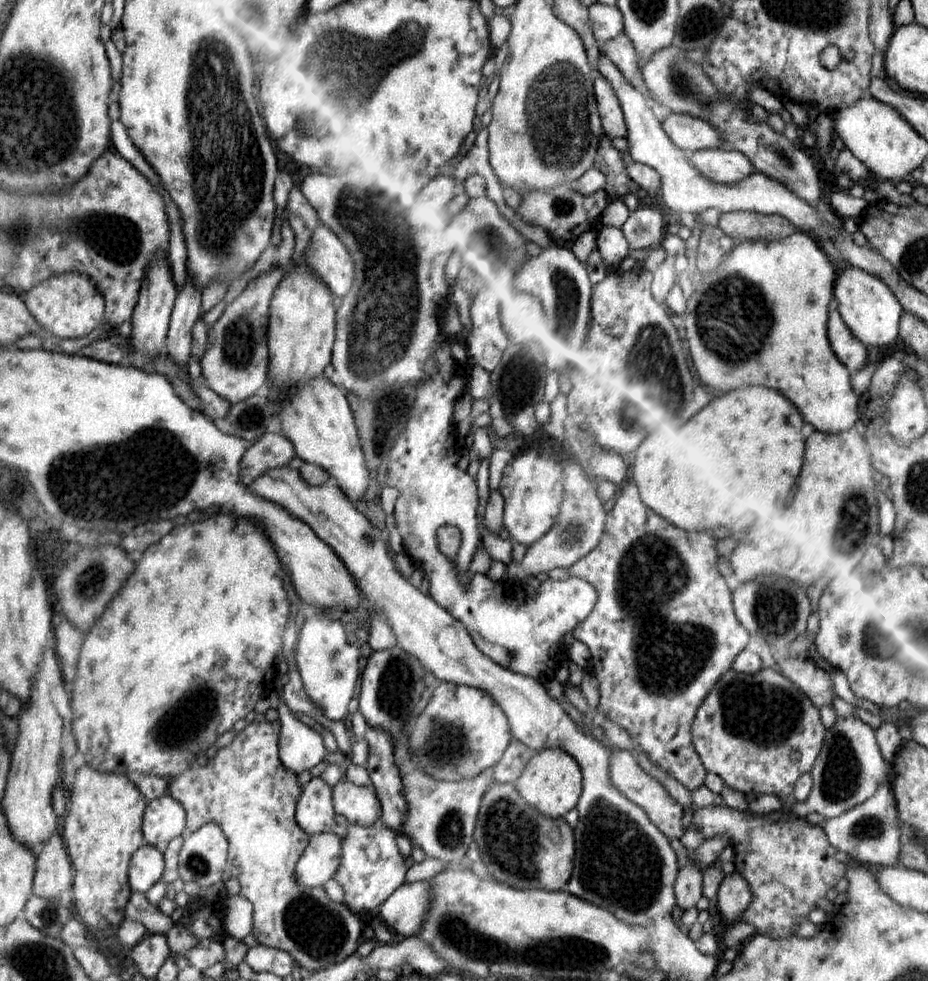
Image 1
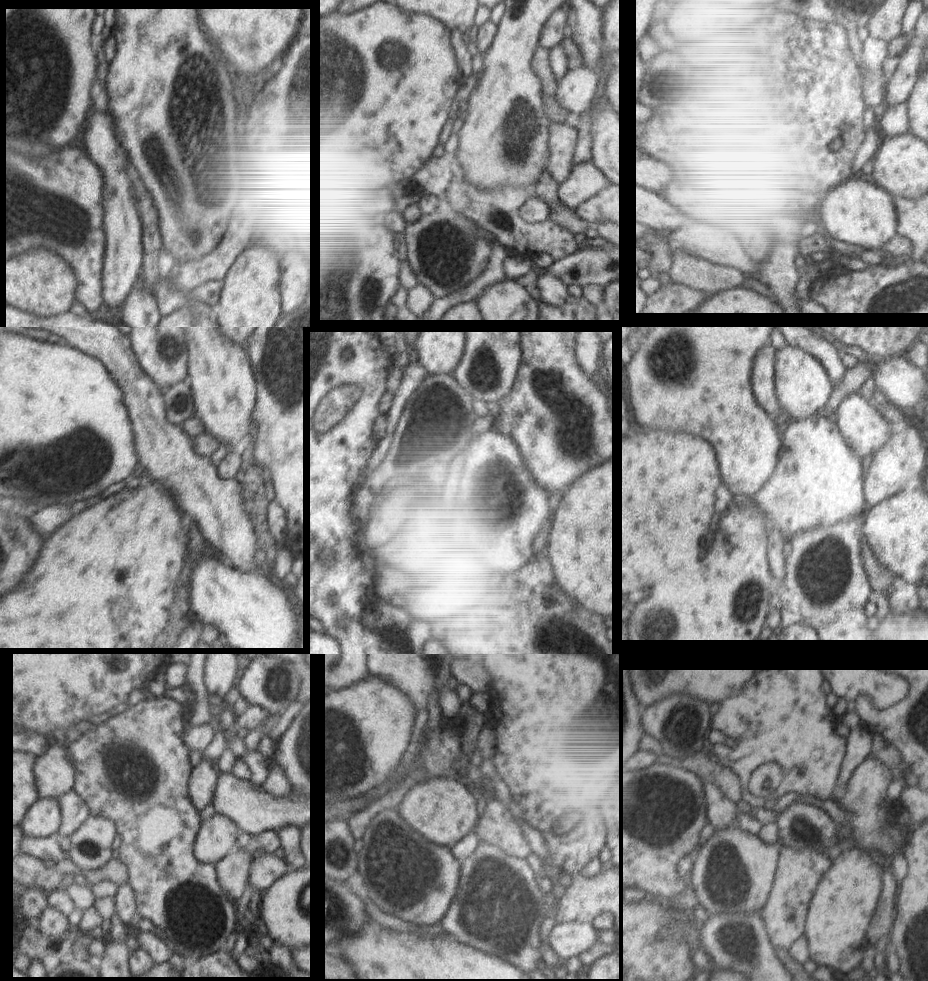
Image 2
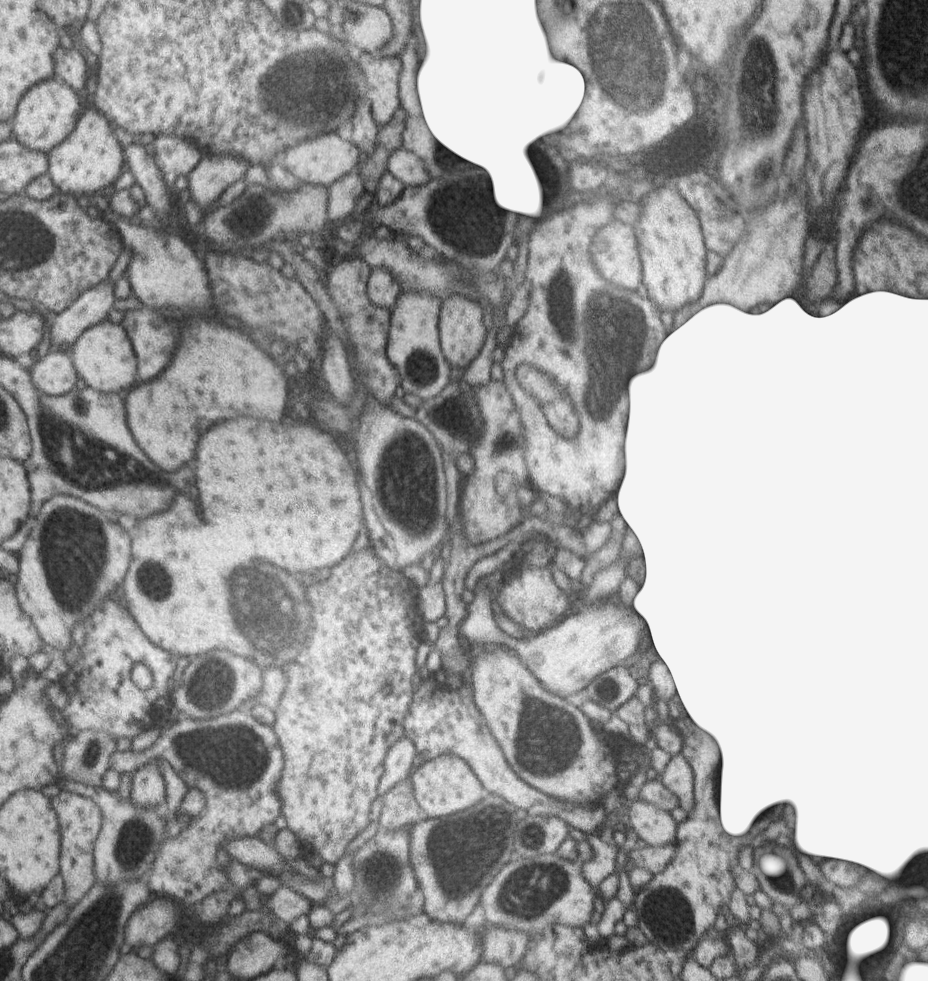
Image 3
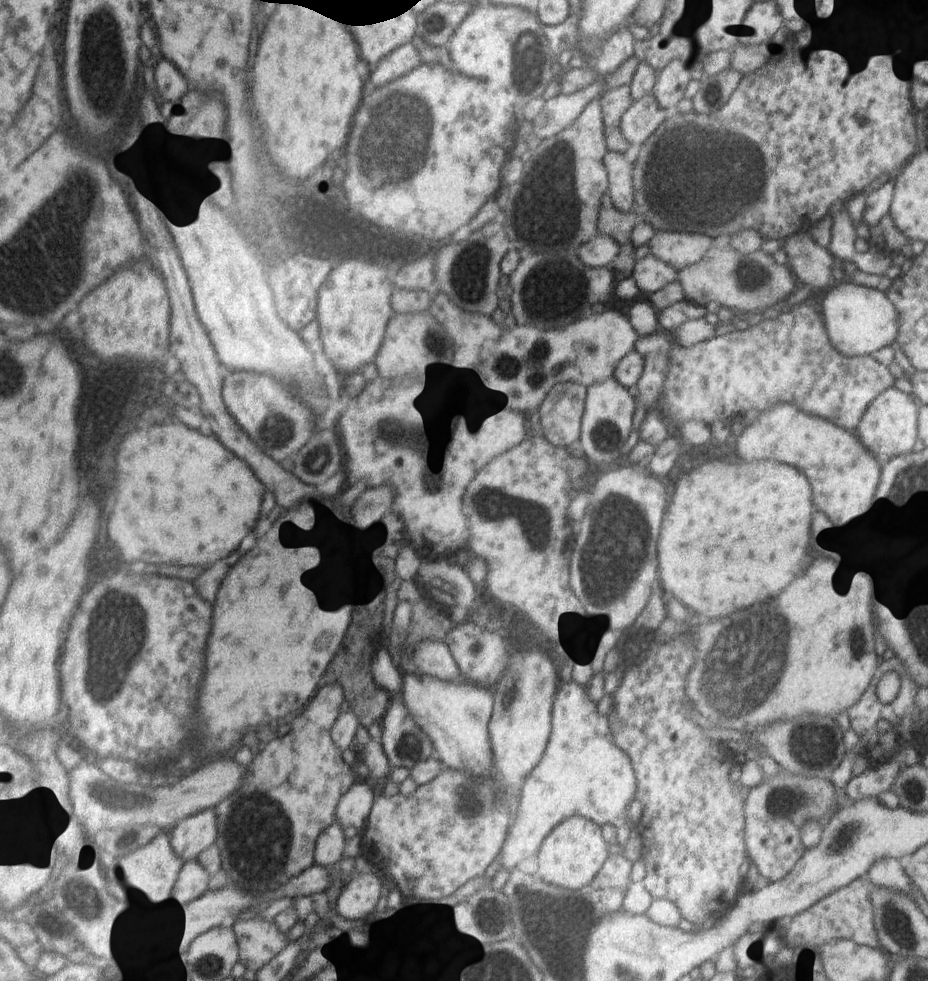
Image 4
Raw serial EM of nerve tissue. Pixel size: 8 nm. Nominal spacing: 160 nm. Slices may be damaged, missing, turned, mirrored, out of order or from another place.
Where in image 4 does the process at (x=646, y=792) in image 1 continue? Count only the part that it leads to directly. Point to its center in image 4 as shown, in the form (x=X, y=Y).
(x=615, y=872)

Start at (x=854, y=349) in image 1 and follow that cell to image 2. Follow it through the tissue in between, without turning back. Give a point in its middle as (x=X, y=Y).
(x=761, y=380)

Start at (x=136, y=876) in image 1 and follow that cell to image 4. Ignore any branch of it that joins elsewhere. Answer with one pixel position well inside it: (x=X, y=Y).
(x=193, y=880)

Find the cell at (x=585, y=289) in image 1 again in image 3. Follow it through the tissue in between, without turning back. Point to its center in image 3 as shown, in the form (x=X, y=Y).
(x=415, y=343)

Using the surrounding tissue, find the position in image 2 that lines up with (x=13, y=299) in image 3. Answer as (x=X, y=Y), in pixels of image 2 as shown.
(x=896, y=346)

